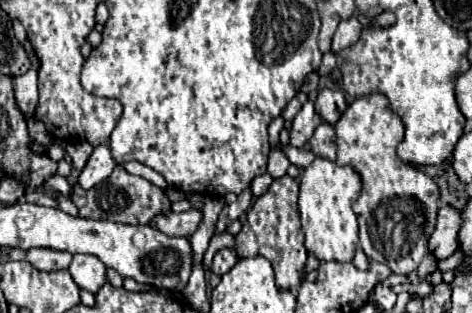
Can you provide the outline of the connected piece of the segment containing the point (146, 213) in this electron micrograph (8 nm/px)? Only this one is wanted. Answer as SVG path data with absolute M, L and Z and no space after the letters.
M121 165L115 167L115 171L111 173L111 177L107 177L107 181L95 185L95 189L83 191L79 189L79 185L75 185L71 201L77 205L81 217L85 219L99 219L127 225L147 225L155 217L155 213L167 213L171 209L171 201L163 189L155 187L151 181L139 175L125 173Z

